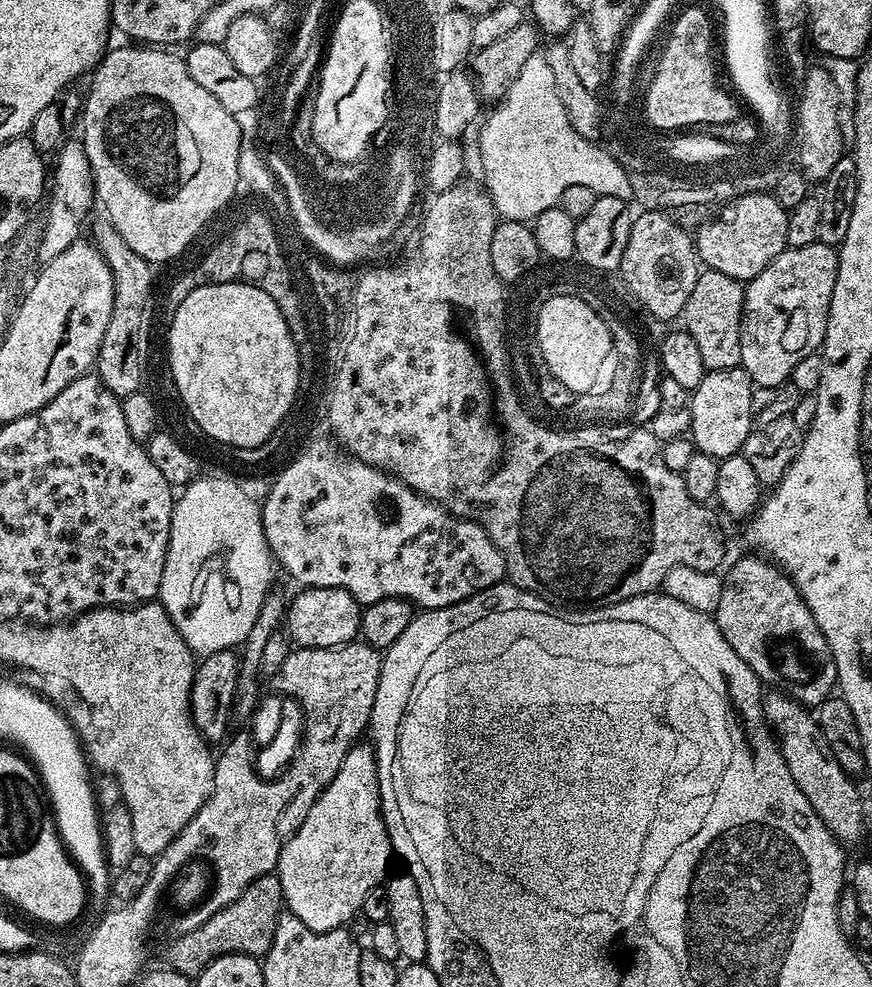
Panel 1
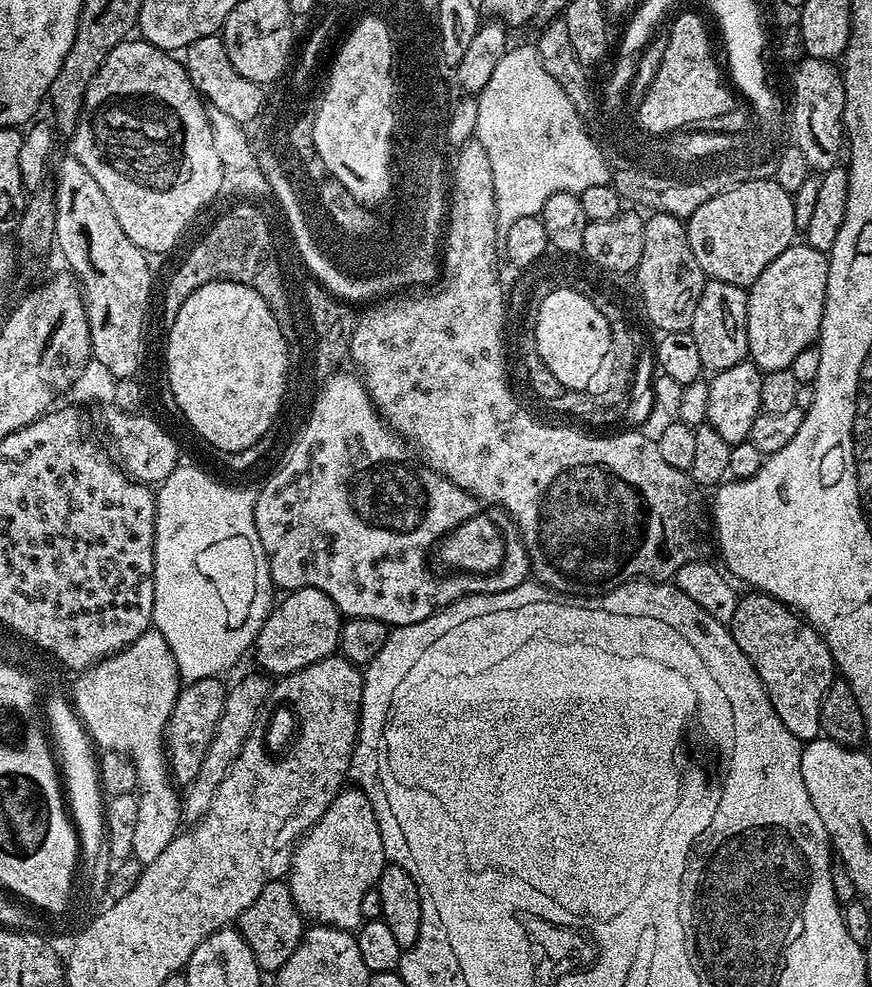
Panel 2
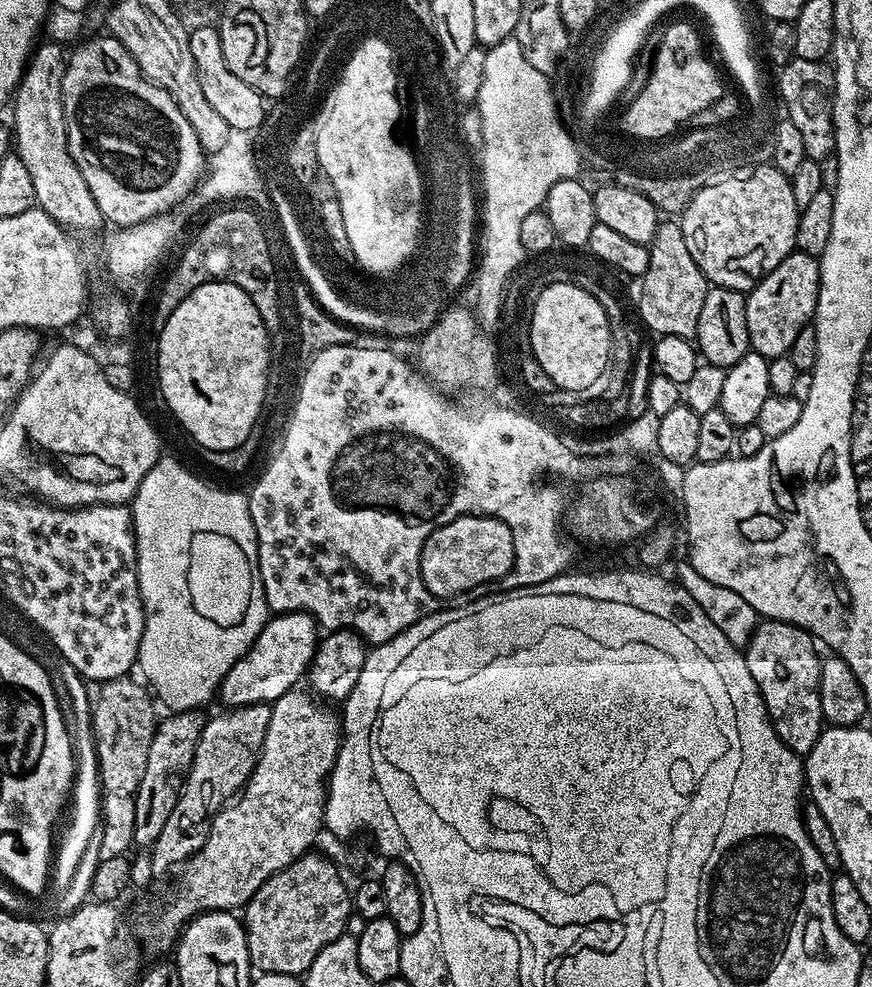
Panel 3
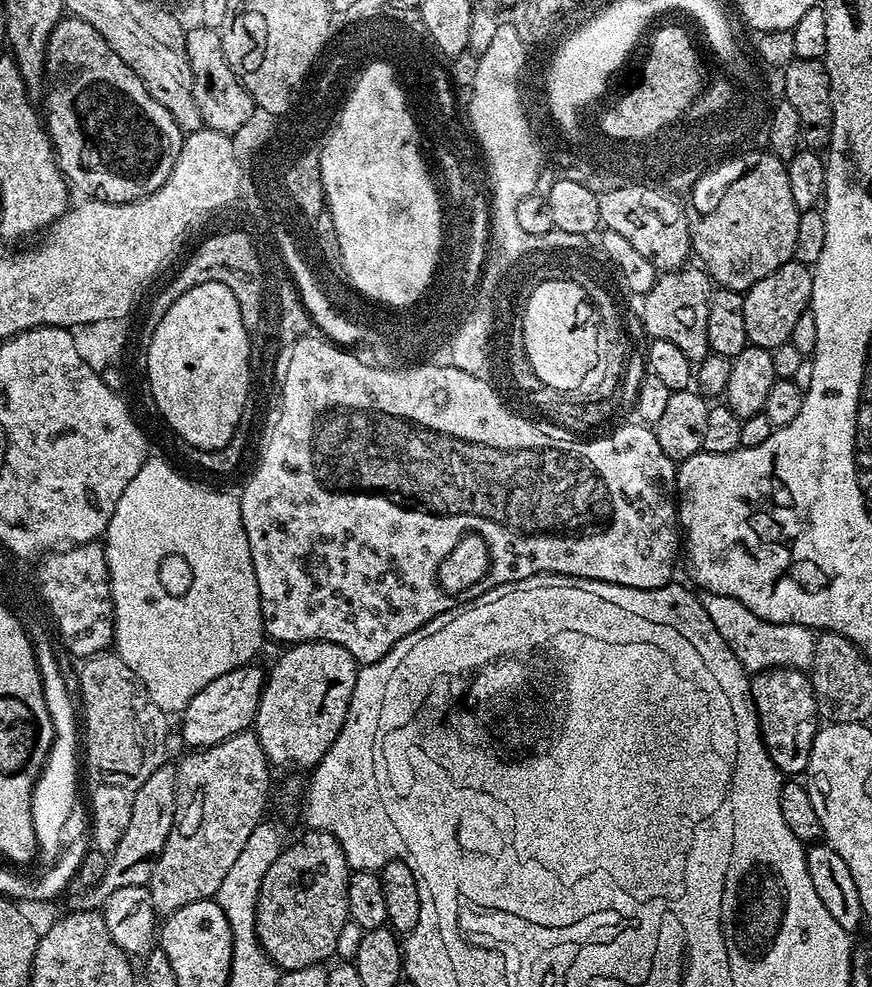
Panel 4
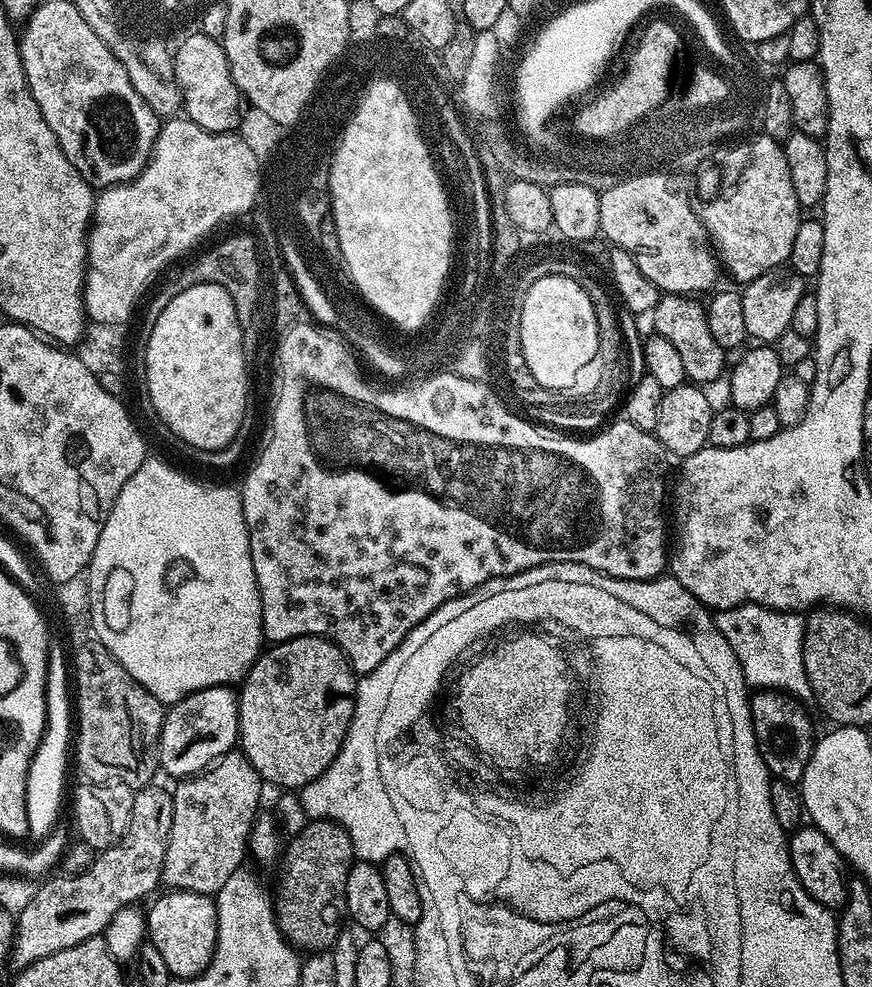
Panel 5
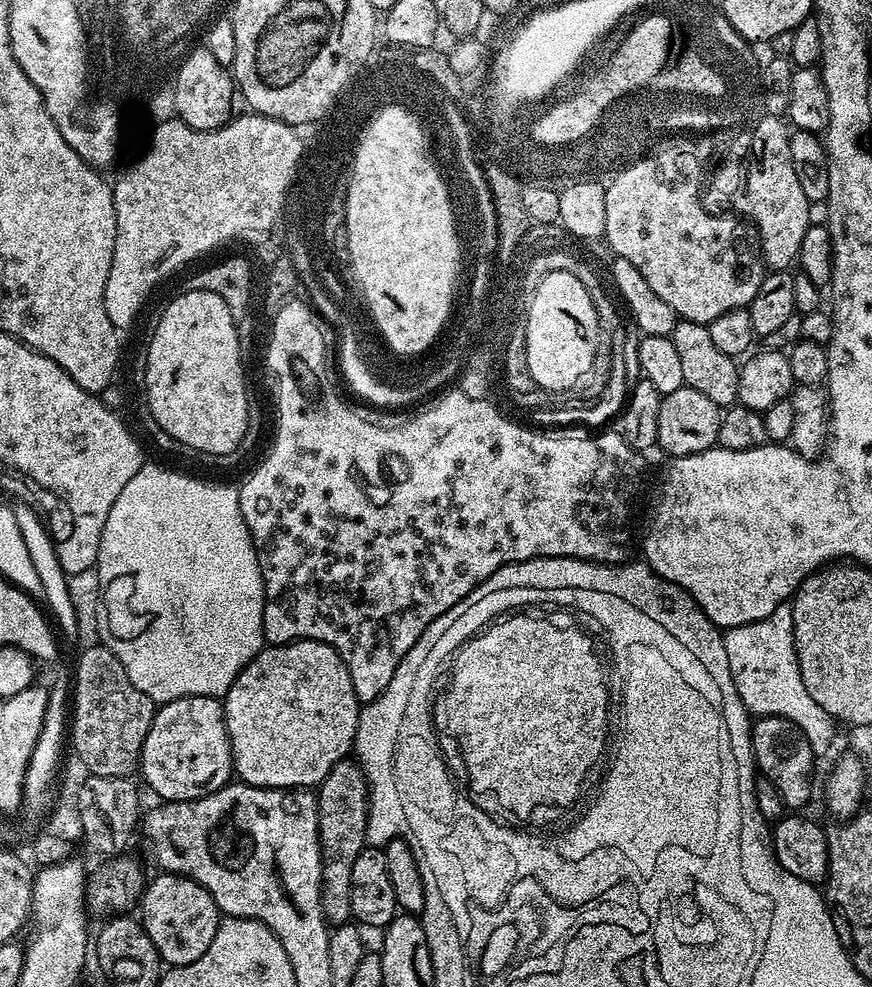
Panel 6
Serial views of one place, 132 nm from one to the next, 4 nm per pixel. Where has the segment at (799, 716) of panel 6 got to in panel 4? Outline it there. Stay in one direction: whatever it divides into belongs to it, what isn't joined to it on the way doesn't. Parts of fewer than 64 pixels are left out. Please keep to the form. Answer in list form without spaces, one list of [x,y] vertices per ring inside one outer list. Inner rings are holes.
[[[701,591],[699,597],[702,610],[706,610],[706,614],[710,614],[710,622],[714,622],[714,630],[718,630],[718,634],[722,634],[722,642],[734,650],[734,658],[738,658],[745,672],[755,674],[770,668],[811,669],[817,637],[813,629],[801,624],[779,624],[758,618],[754,610],[746,610],[742,602],[726,598],[726,594]]]

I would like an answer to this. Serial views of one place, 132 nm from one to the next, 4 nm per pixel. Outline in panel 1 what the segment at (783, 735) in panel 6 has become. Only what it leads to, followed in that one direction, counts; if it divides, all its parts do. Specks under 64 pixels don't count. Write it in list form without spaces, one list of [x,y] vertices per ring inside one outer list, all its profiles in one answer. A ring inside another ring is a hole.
[[[760,554],[744,556],[723,577],[722,599],[714,613],[718,630],[734,646],[738,658],[765,685],[805,706],[818,706],[837,687],[836,663],[830,646],[810,614],[810,606],[779,564]]]

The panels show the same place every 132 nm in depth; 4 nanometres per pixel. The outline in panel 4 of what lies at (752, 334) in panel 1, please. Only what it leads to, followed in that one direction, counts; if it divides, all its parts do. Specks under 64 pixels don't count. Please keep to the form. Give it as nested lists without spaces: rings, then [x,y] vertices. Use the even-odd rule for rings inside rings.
[[[793,258],[758,281],[743,293],[743,298],[749,345],[771,350],[780,344],[787,344],[792,338],[794,322],[798,322],[803,312],[809,311],[812,303],[812,268],[799,264]]]

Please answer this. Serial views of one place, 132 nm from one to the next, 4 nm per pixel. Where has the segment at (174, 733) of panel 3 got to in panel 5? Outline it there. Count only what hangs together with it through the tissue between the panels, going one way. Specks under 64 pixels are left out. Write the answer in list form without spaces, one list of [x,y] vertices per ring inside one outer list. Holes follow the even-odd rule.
[[[149,786],[135,791],[134,807],[126,834],[114,847],[103,849],[88,870],[76,876],[63,874],[56,875],[56,878],[50,876],[44,880],[47,880],[44,884],[42,882],[37,887],[32,900],[14,920],[14,947],[10,952],[13,969],[29,968],[31,964],[50,954],[58,954],[58,950],[66,950],[70,946],[78,946],[78,942],[99,937],[110,922],[110,918],[114,918],[114,914],[121,908],[133,907],[157,885],[161,885],[170,826],[173,825],[173,802],[167,791],[157,792],[155,788]]]

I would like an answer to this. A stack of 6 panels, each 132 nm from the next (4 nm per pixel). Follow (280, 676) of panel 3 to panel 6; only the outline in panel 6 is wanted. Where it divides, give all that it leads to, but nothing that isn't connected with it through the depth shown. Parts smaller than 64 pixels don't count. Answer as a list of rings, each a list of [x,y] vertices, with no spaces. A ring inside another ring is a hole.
[[[187,696],[159,705],[140,751],[138,772],[164,802],[196,800],[229,783],[234,769],[223,703],[215,696]]]

